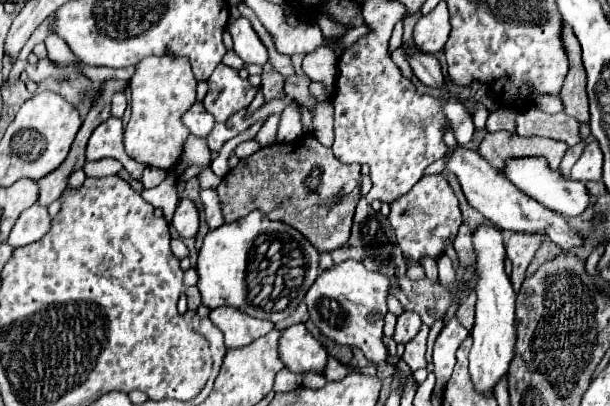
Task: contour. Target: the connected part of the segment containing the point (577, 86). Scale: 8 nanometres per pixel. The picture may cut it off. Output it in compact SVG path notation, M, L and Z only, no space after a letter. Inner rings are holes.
M570 27L562 29L562 41L566 43L566 51L570 59L570 71L560 91L564 113L574 117L580 123L588 123L590 113L588 113L588 97L586 97L586 73L582 67L580 43L578 39L574 39L574 33L570 31Z

